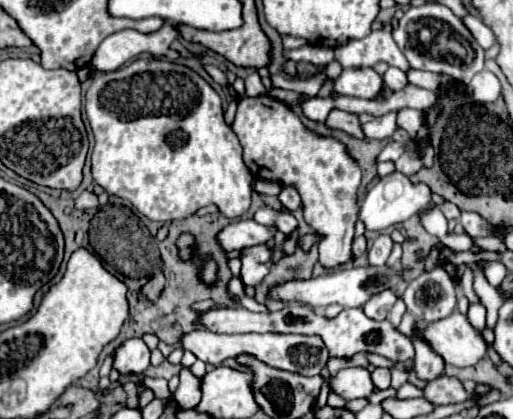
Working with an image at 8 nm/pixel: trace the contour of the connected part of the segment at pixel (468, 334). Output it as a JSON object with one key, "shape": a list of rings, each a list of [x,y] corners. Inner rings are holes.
{"shape":[[[453,311],[447,319],[429,323],[419,333],[433,351],[443,355],[443,359],[455,367],[471,367],[487,355],[487,343],[481,331],[459,311]]]}

